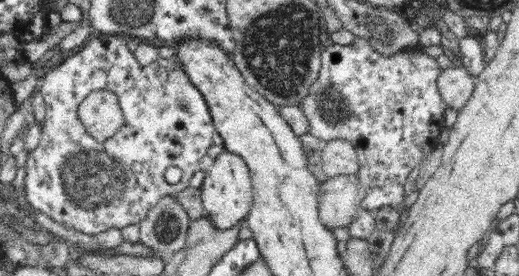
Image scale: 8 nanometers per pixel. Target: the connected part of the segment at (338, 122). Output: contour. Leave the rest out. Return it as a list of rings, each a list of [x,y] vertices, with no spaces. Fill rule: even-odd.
[[[356,37],[355,44],[333,44],[322,53],[322,68],[319,77],[310,87],[309,95],[300,107],[310,123],[309,133],[323,143],[334,138],[348,140],[357,150],[359,161],[358,176],[365,190],[361,209],[373,212],[376,209],[394,207],[403,211],[404,184],[414,170],[435,148],[437,138],[443,129],[442,114],[447,104],[438,90],[438,74],[442,69],[434,57],[417,47],[410,47],[386,57],[374,51],[368,41]]]

